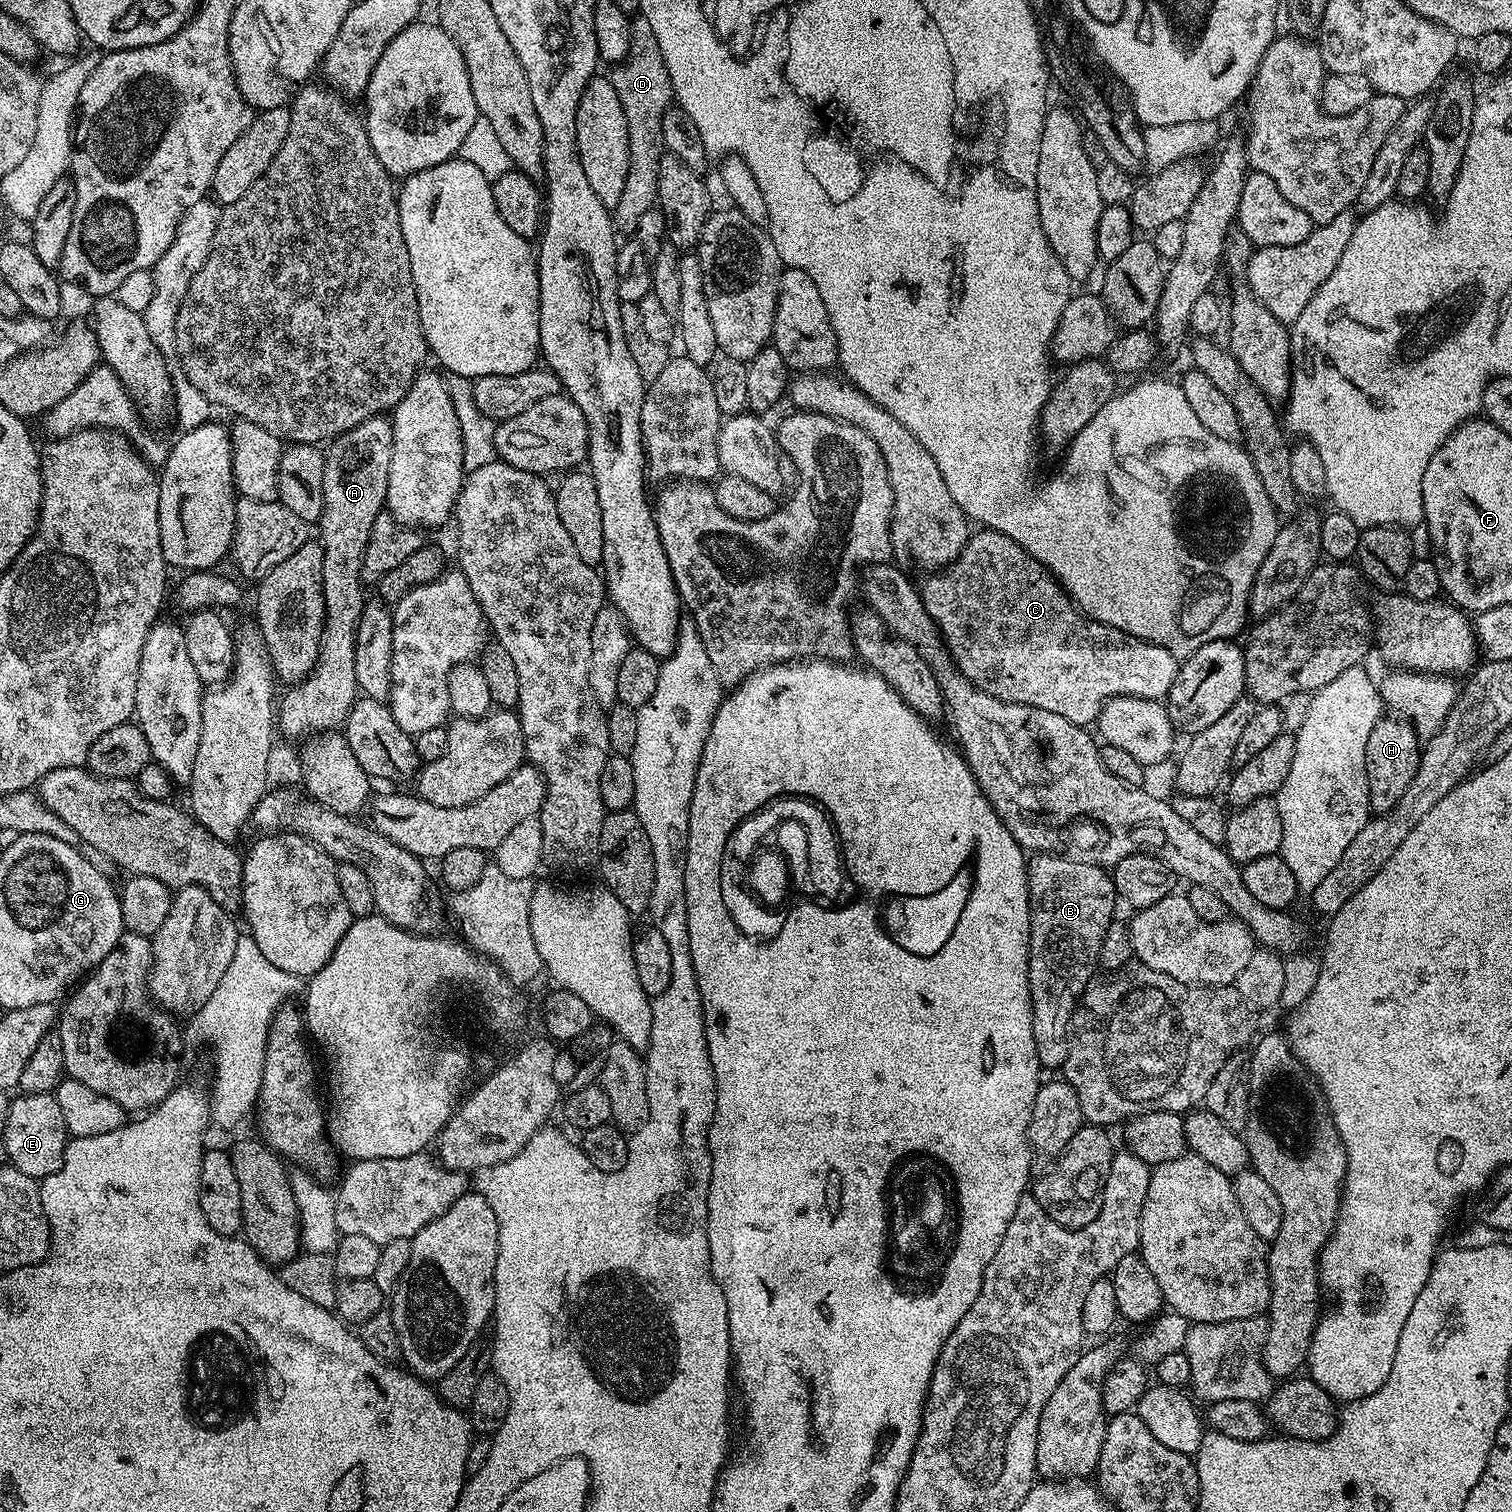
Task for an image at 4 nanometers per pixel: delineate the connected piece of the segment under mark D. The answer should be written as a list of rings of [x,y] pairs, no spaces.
[[[637,15],[632,20],[630,50],[611,72],[610,81],[618,92],[629,131],[629,173],[626,174],[622,198],[619,198],[614,207],[614,224],[621,233],[632,234],[635,233],[642,214],[655,209],[658,204],[658,170],[660,159],[666,155],[662,138],[662,118],[666,110],[674,104],[670,74],[666,70],[662,50],[658,50],[658,38],[654,38],[654,29],[644,16]]]

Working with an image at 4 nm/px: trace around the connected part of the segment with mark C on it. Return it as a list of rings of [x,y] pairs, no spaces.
[[[980,530],[977,533],[977,536],[976,533],[969,535],[968,544],[961,550],[959,558],[953,560],[943,570],[929,575],[932,577],[924,585],[921,583],[918,588],[921,602],[924,603],[930,618],[934,618],[940,635],[944,638],[944,644],[948,648],[949,654],[952,655],[952,661],[956,664],[956,669],[974,687],[1002,702],[1014,702],[1022,706],[1038,706],[1042,710],[1050,710],[1050,714],[1062,714],[1062,718],[1081,726],[1091,725],[1099,716],[1105,702],[1113,700],[1115,696],[1134,696],[1159,701],[1163,701],[1167,697],[1170,686],[1174,686],[1174,678],[1181,665],[1181,661],[1173,652],[1157,644],[1152,644],[1148,640],[1132,636],[1120,628],[1101,624],[1099,620],[1089,618],[1076,607],[1072,597],[1060,587],[1059,583],[1049,575],[1046,569],[1035,558],[1028,555],[1026,550],[1022,550],[1022,546],[1018,546],[1001,532]]]

